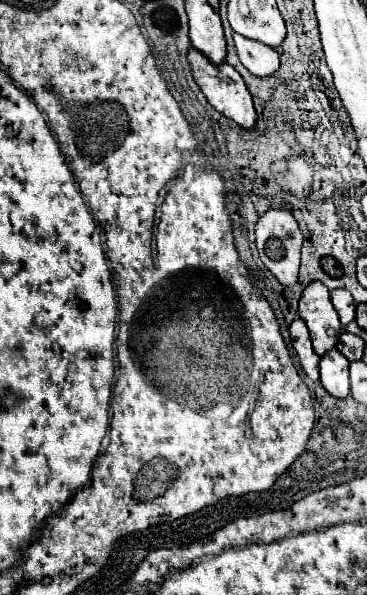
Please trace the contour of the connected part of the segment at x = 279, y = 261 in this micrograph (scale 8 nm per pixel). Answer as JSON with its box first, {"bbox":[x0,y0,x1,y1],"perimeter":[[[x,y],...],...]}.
{"bbox":[255,208,303,286],"perimeter":[[[269,208],[255,224],[255,234],[257,234],[257,252],[261,262],[265,264],[267,270],[273,272],[273,276],[283,284],[283,286],[293,286],[297,282],[297,272],[299,272],[299,252],[303,244],[303,234],[299,230],[299,224],[295,222],[293,214],[289,210],[277,210]]]}

